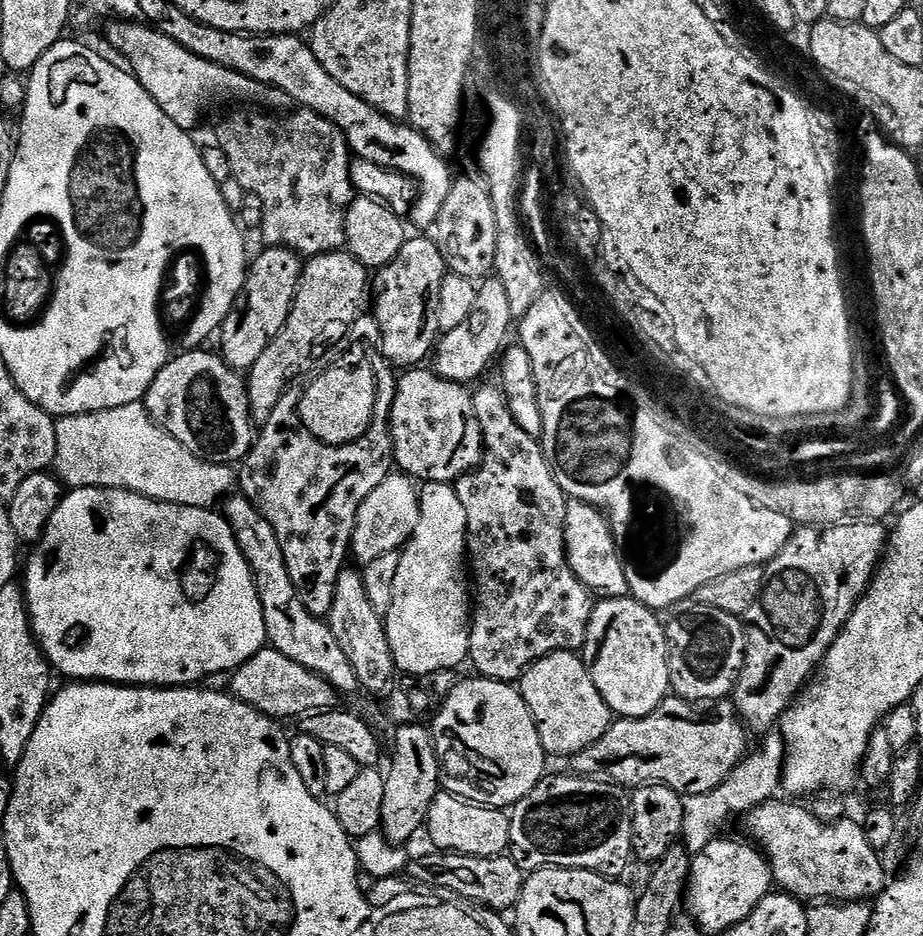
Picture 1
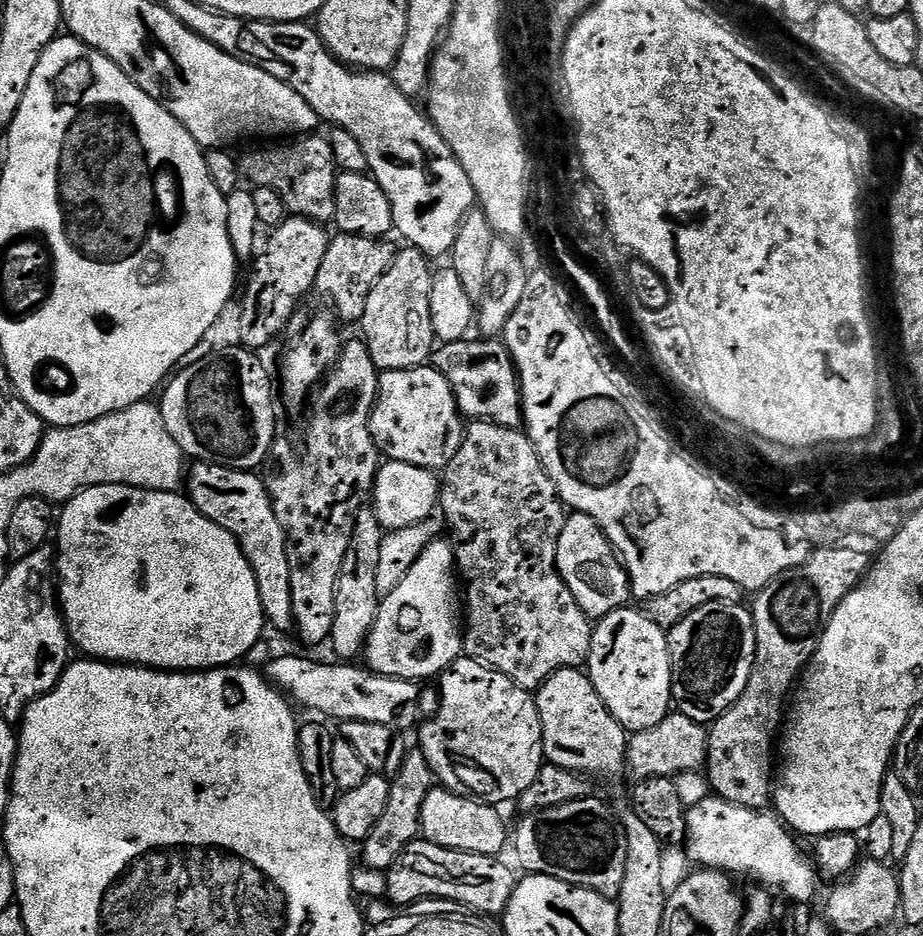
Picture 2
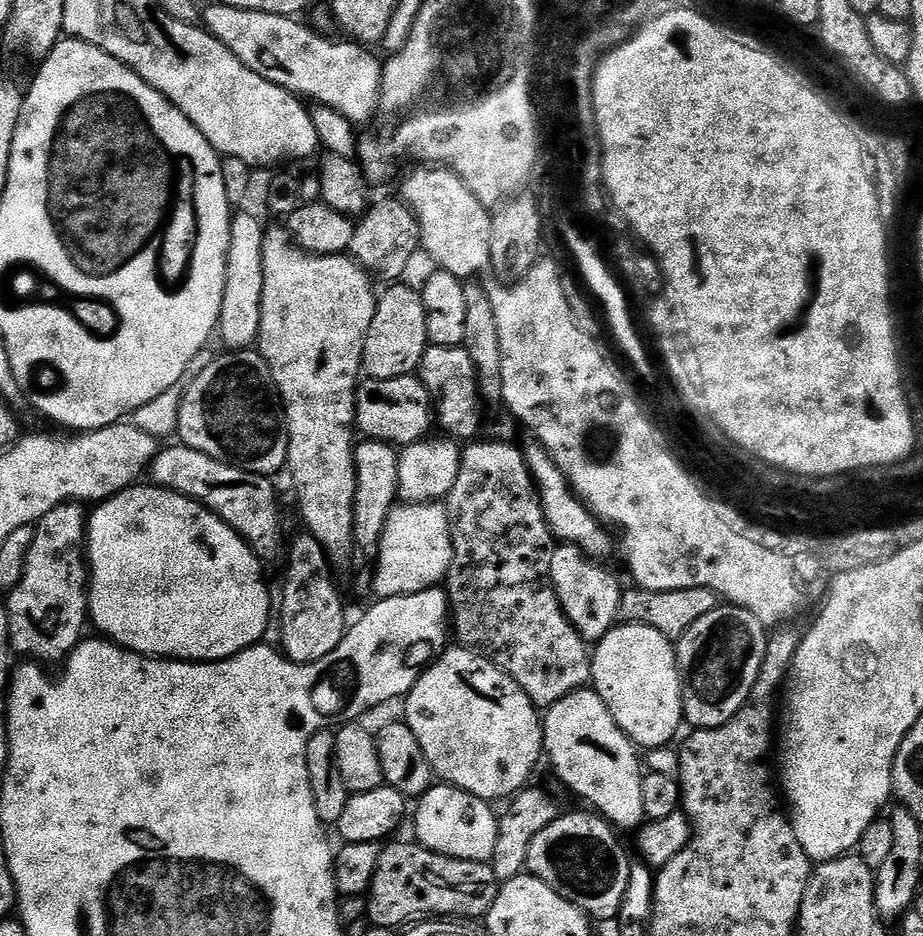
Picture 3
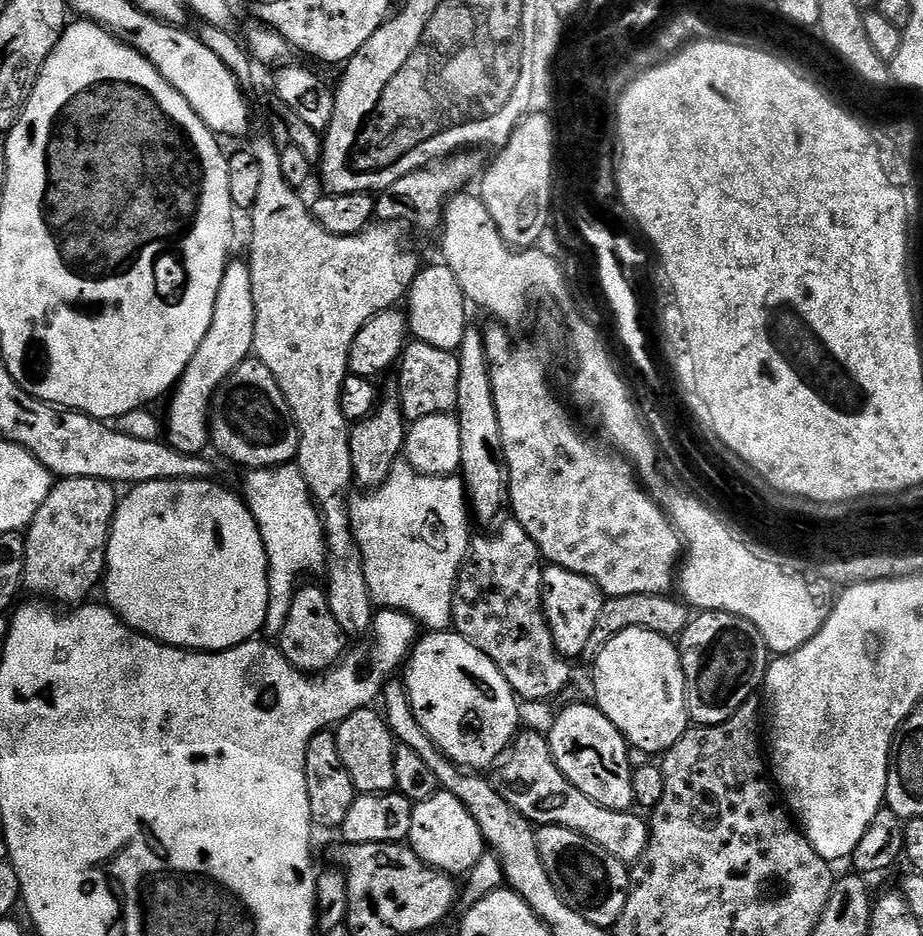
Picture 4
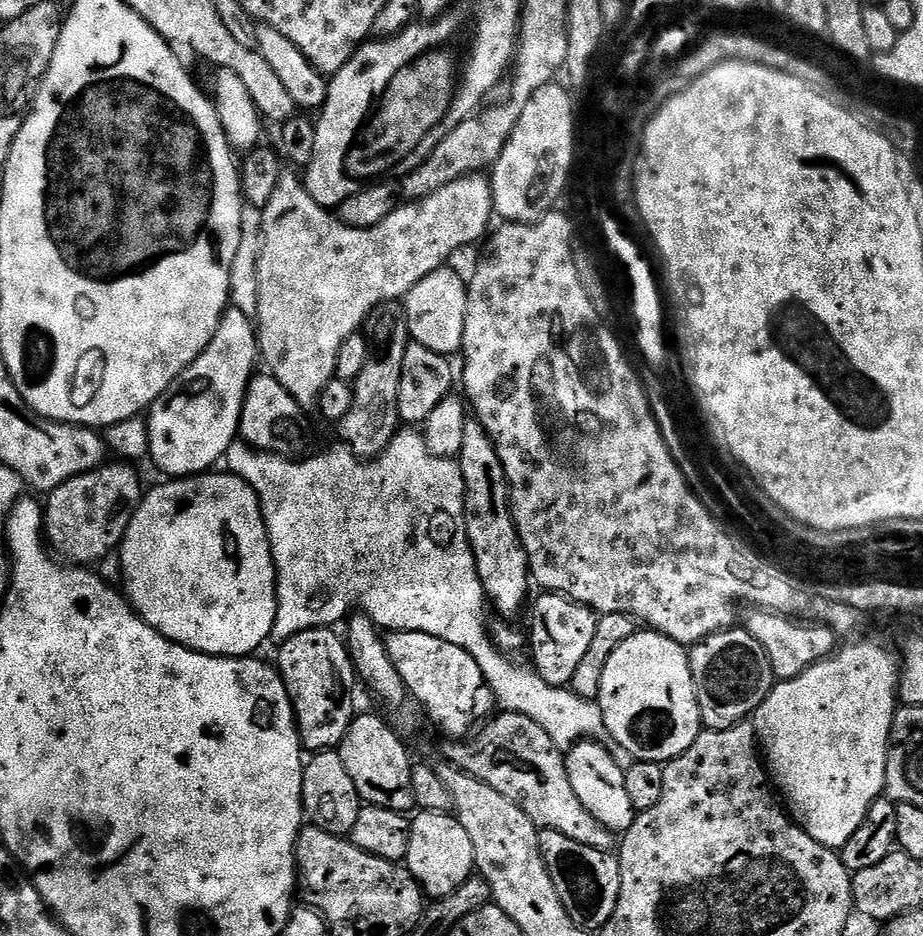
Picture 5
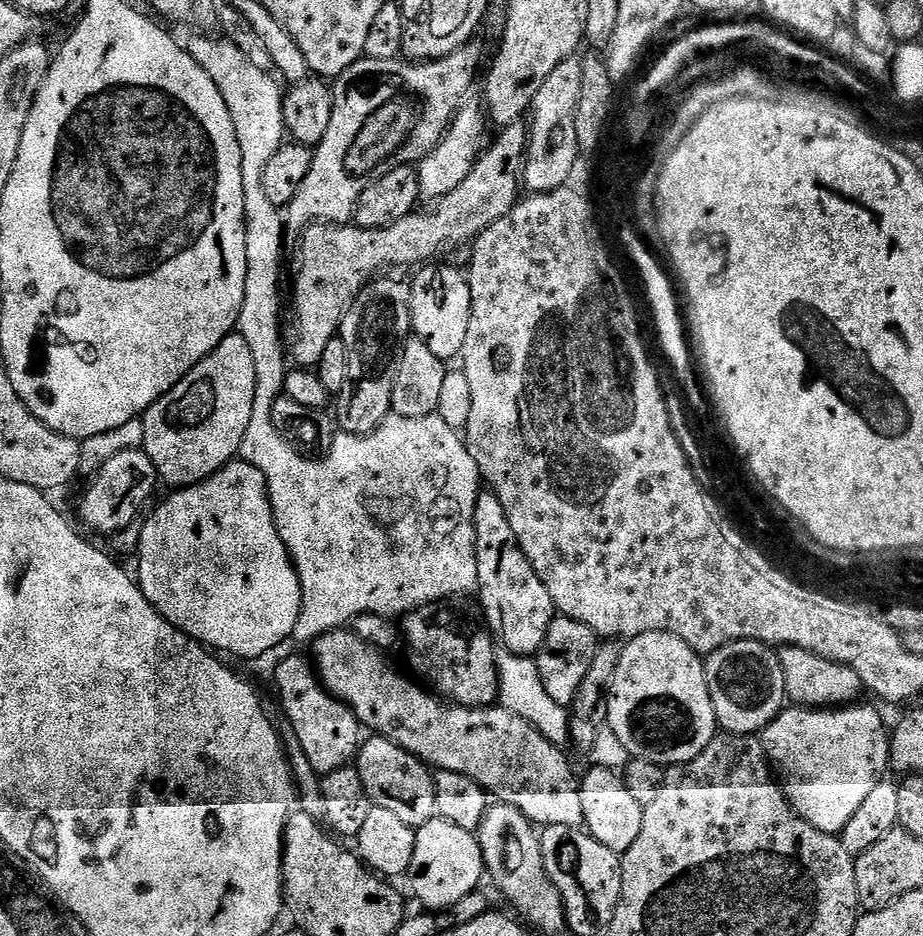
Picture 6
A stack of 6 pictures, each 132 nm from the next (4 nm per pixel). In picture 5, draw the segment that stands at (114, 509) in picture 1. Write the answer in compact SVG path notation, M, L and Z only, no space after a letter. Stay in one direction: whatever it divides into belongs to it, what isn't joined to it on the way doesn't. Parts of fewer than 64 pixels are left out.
M209 470L199 476L186 476L183 478L168 478L163 481L165 484L160 484L157 488L149 487L144 493L144 498L141 500L138 510L134 514L134 518L128 523L128 529L124 535L124 541L120 543L118 549L118 557L120 556L120 568L124 571L124 588L122 587L123 595L126 597L133 610L141 616L145 622L154 630L158 630L158 634L162 634L168 640L172 640L175 644L181 644L187 648L192 648L195 652L205 652L211 656L251 656L264 644L264 639L267 641L272 634L274 626L274 614L276 613L276 567L274 566L274 558L272 557L272 544L268 541L268 531L264 525L262 518L262 510L258 502L258 494L253 490L246 481L240 476L234 476L227 470Z

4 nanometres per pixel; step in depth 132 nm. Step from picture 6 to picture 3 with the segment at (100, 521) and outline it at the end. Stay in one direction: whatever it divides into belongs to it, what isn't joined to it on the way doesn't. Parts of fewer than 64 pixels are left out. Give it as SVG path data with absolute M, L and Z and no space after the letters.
M76 502L59 504L34 525L34 546L30 546L22 582L6 596L10 648L20 658L59 665L85 635L84 624L86 628L90 620L90 569L86 563L86 512L80 508Z

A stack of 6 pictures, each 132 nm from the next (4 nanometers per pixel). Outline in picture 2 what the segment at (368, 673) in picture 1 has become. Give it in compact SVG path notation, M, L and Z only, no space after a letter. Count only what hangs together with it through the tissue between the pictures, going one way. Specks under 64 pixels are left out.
M368 506L361 508L359 514L356 515L354 534L338 578L334 626L330 637L330 645L332 644L333 650L336 651L335 659L337 661L356 662L361 659L370 630L378 618L382 599L380 563L382 562L382 542L385 535L384 527L378 522L372 508Z

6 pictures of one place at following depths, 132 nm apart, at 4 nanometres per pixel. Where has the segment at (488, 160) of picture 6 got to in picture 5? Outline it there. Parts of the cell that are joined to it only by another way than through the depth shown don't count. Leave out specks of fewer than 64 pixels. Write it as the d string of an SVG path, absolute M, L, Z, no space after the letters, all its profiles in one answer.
M287 172L281 175L270 202L262 210L264 237L262 254L258 254L258 310L254 323L263 367L265 364L270 375L282 382L305 410L312 410L319 405L326 382L336 375L342 342L363 329L364 321L377 306L403 301L426 274L445 267L459 248L485 239L488 223L494 220L492 181L484 174L463 176L426 198L401 203L378 226L351 228L341 222L339 215L310 198L299 175Z

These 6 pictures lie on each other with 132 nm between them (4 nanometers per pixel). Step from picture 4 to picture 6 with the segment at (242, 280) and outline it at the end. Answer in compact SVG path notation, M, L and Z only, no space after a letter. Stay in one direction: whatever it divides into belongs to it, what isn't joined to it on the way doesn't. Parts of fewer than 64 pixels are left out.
M233 334L222 338L218 346L202 362L198 362L158 402L149 406L144 421L143 451L154 462L157 477L169 484L169 489L189 488L210 479L219 468L237 459L246 426L250 426L250 414L254 411L254 358L246 338Z

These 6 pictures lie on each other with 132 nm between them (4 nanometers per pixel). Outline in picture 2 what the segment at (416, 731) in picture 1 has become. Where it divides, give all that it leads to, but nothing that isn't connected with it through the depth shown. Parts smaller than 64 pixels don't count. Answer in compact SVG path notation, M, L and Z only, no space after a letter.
M409 751L402 770L398 775L391 777L390 783L392 789L390 802L386 804L386 814L378 818L378 826L374 826L374 830L370 830L370 834L362 841L363 867L373 868L382 873L387 873L388 869L394 866L398 854L402 854L402 850L414 843L421 835L422 804L426 802L426 796L434 786L434 773L423 752Z

